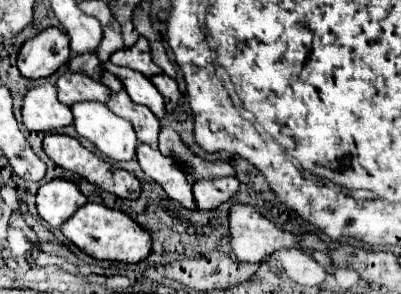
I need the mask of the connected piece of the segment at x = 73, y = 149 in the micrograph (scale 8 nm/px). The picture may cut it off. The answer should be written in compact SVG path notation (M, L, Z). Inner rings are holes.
M47 134L45 140L43 140L43 152L61 168L65 170L71 170L83 178L87 178L91 184L99 186L101 190L107 190L119 198L127 198L127 200L135 200L139 198L139 192L141 192L141 184L139 180L129 174L127 170L119 170L107 162L103 162L101 158L97 158L93 152L89 152L87 148L83 148L75 138L71 136L65 136L65 134Z

